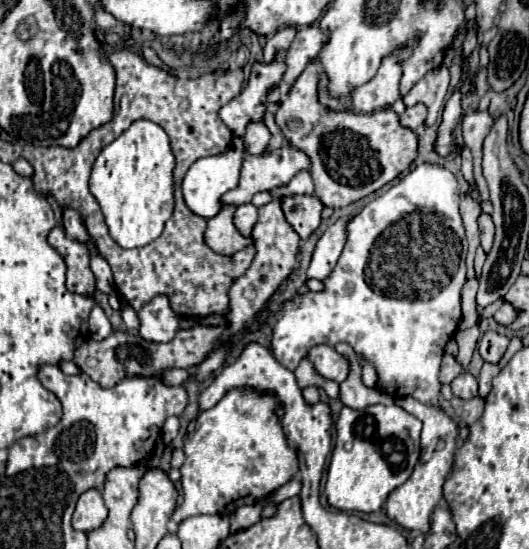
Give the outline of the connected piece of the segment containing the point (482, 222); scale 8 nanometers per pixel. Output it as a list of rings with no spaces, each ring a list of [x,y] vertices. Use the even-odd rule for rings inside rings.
[[[482,213],[478,217],[478,227],[480,227],[480,239],[482,239],[484,251],[492,249],[492,241],[494,241],[494,223],[492,223],[492,217],[488,213]]]

